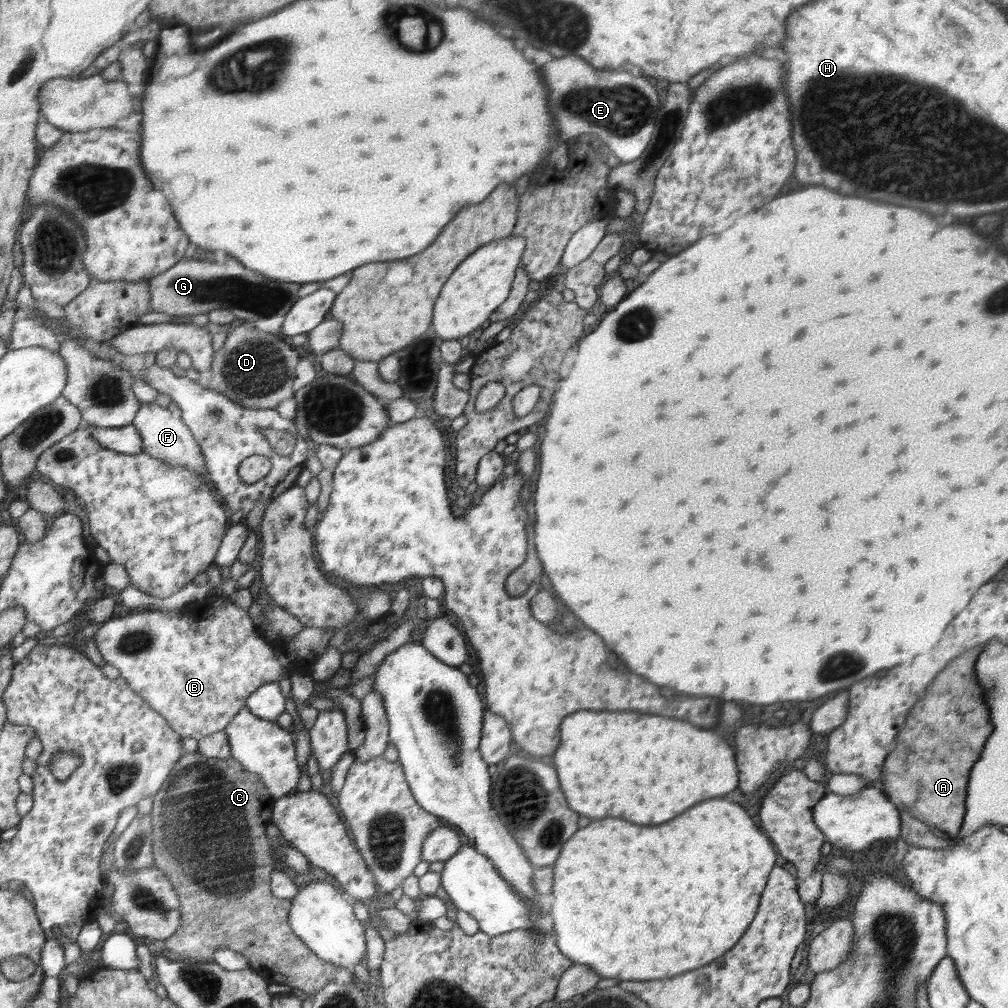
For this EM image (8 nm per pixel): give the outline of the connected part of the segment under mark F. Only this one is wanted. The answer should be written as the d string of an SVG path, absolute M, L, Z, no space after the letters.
M156 402L144 403L136 414L135 421L131 422L131 424L136 427L142 437L142 453L146 453L146 455L154 459L162 459L172 468L185 466L191 472L205 478L207 462L204 460L201 446L178 414L171 413L167 407L162 407Z

